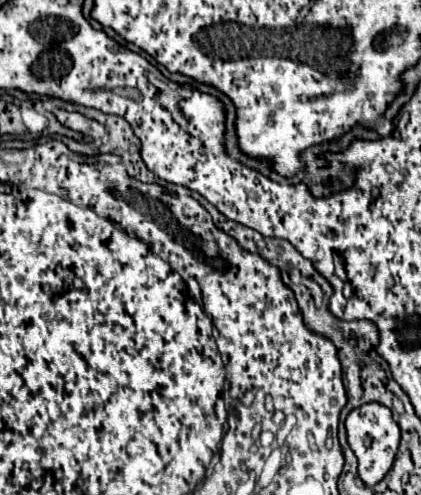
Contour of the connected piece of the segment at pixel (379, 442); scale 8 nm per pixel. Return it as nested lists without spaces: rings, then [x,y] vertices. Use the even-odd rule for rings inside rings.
[[[368,403],[348,414],[345,427],[347,440],[352,451],[358,457],[358,465],[392,465],[398,445],[400,445],[400,427],[392,411],[378,403]]]

